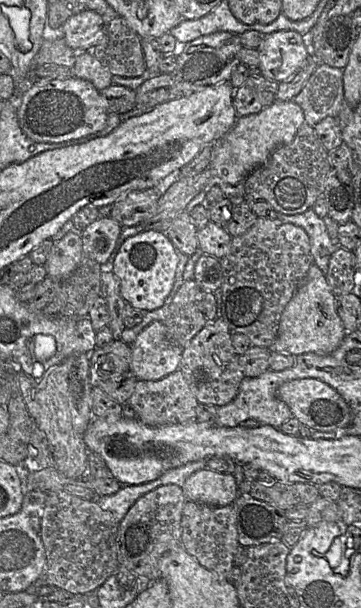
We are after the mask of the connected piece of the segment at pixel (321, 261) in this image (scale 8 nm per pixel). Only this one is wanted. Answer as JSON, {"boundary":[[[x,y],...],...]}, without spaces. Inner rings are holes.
{"boundary":[[[312,208],[295,215],[277,212],[277,219],[305,230],[310,241],[313,263],[326,275],[330,257],[340,246],[331,240],[324,220]]]}

